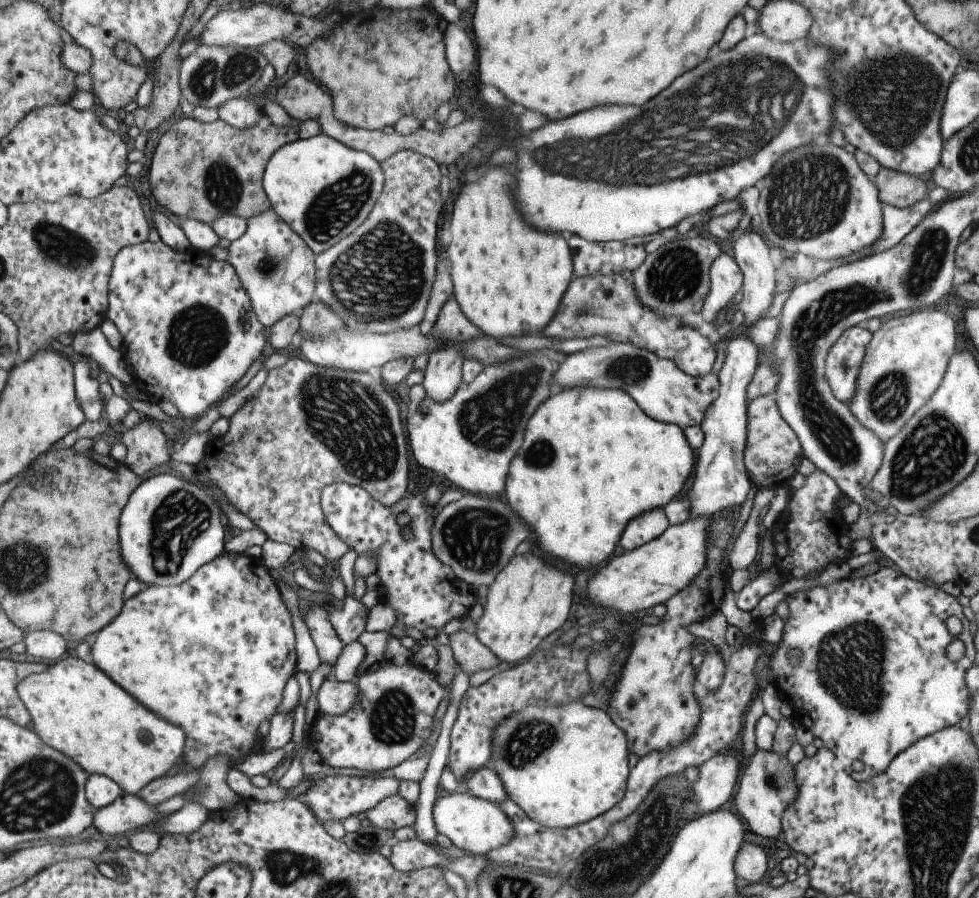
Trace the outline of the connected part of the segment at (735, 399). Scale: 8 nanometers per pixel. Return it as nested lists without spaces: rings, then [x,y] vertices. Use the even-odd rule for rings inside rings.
[[[737,335],[728,343],[725,360],[717,376],[718,396],[707,406],[699,424],[704,440],[695,452],[695,476],[687,494],[691,502],[691,514],[688,519],[719,512],[735,512],[745,500],[750,487],[743,461],[748,406],[746,389],[752,380],[761,353],[745,335]]]

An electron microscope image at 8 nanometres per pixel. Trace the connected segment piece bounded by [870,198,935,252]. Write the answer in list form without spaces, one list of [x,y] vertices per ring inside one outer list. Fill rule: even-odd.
[[[925,198],[905,209],[880,204],[882,236],[870,247],[871,252],[883,251],[898,244],[933,209],[935,206]]]

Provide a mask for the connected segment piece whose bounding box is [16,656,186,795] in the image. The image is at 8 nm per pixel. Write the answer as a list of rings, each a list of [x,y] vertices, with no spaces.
[[[63,658],[40,674],[31,674],[16,687],[17,695],[31,721],[29,728],[47,746],[67,754],[87,775],[102,775],[113,780],[122,791],[135,795],[155,780],[167,776],[179,768],[182,760],[186,732],[175,723],[159,718],[143,708],[125,690],[113,684],[101,670],[79,658]]]

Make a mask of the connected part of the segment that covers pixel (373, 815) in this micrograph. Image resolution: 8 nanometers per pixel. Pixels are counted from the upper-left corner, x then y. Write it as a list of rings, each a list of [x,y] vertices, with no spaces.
[[[398,794],[381,800],[373,809],[365,812],[366,822],[378,828],[394,831],[401,827],[410,827],[414,823],[414,803],[409,805]]]

